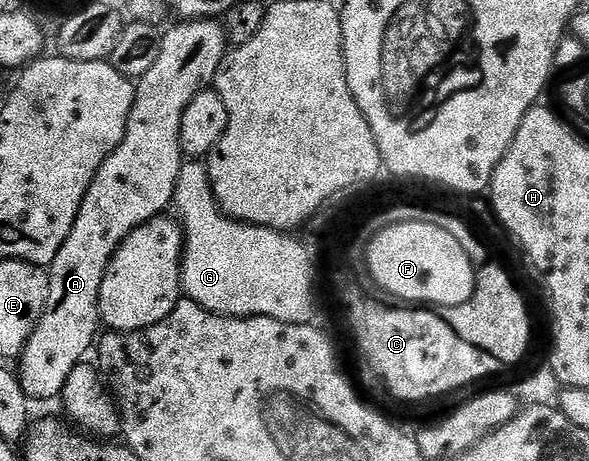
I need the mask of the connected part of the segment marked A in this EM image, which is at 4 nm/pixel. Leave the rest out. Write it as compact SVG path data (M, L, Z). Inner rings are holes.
M212 19L177 21L170 31L166 30L162 34L159 58L137 83L135 105L131 105L131 117L127 121L127 133L123 141L119 141L115 153L111 153L111 157L107 157L107 161L99 165L99 173L95 173L95 181L91 181L91 189L87 189L83 205L79 205L79 217L75 217L71 234L67 236L67 241L63 241L63 249L59 249L55 261L48 268L47 305L19 360L23 393L27 393L30 400L56 400L67 385L67 377L71 377L71 369L81 364L88 356L85 355L88 351L90 354L94 350L99 339L97 327L102 326L99 293L103 289L103 277L113 260L113 254L131 232L139 229L139 225L164 216L170 210L183 162L179 145L179 121L183 121L183 109L187 109L193 98L212 84L226 54L225 28Z

